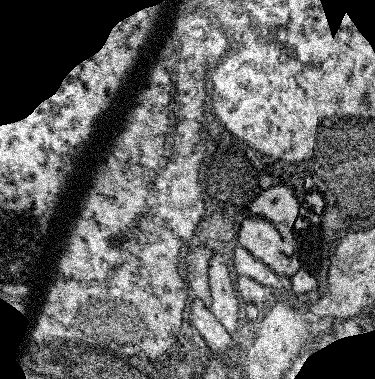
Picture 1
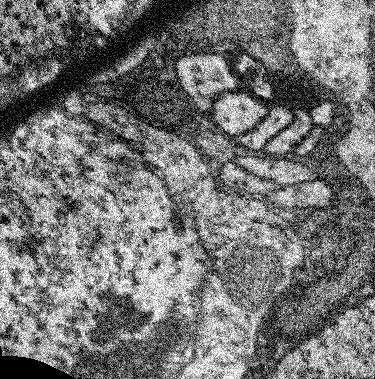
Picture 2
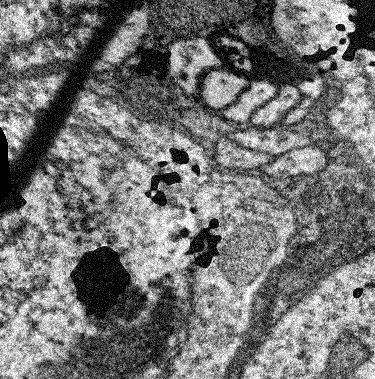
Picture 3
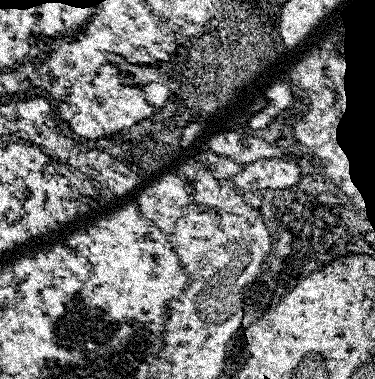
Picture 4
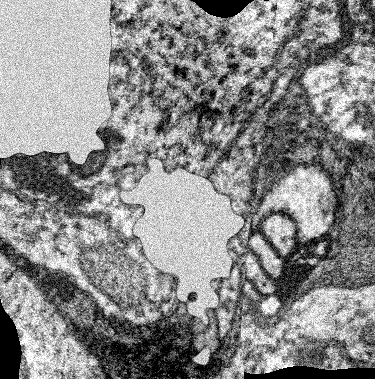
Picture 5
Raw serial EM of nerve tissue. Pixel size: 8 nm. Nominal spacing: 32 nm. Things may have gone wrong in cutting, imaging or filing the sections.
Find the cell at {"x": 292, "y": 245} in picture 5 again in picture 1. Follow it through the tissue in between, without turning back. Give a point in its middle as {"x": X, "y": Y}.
{"x": 262, "y": 242}

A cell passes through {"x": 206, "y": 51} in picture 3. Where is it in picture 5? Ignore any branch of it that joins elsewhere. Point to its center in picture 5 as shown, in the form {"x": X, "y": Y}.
{"x": 307, "y": 197}

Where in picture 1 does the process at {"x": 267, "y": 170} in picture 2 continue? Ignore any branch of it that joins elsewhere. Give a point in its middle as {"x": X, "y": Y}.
{"x": 224, "y": 306}

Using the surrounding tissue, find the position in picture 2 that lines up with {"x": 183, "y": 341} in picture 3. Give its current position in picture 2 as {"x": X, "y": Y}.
{"x": 188, "y": 359}

